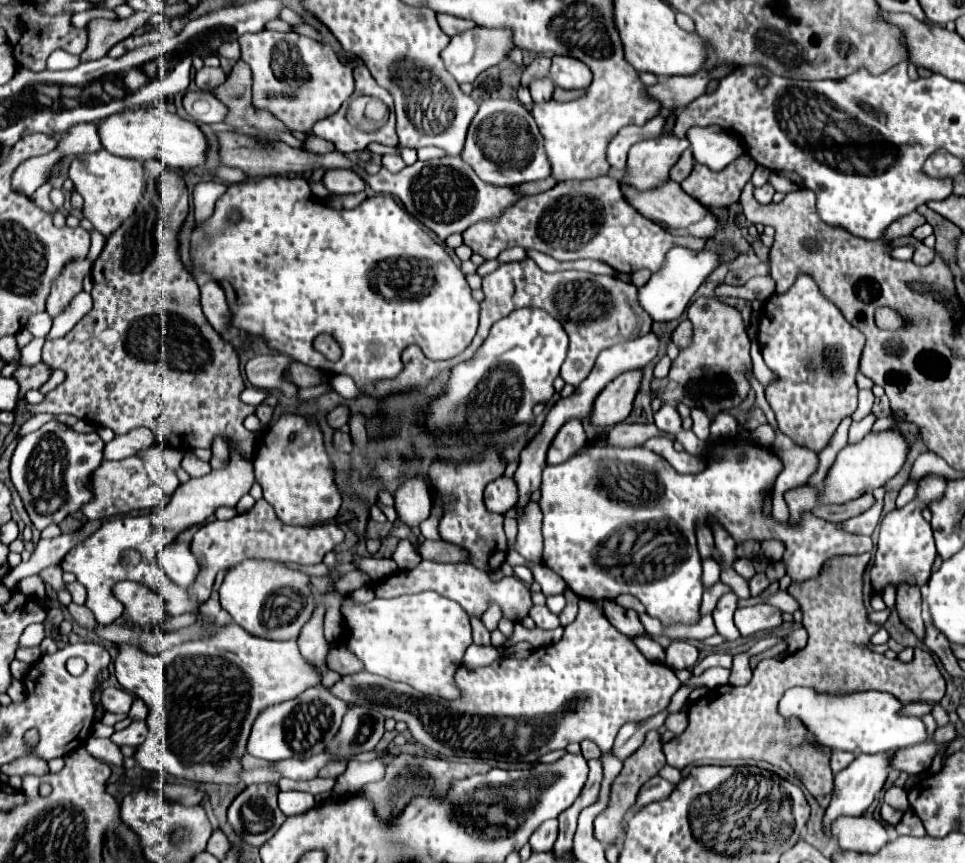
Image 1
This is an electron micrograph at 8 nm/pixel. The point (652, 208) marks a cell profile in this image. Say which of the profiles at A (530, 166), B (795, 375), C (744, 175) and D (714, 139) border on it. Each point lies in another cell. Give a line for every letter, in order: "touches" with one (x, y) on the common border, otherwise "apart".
A: apart
B: apart
C: touches (693, 196)
D: apart

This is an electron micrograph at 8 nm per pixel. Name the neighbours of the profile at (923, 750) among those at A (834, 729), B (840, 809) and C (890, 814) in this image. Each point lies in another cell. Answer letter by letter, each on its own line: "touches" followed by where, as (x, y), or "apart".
A: touches (912, 745)
B: touches (889, 760)
C: apart

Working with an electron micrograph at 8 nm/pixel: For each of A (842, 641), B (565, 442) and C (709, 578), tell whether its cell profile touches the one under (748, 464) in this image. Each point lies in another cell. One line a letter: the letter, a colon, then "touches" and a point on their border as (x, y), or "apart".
A: touches (829, 559)
B: touches (561, 462)
C: touches (701, 573)

